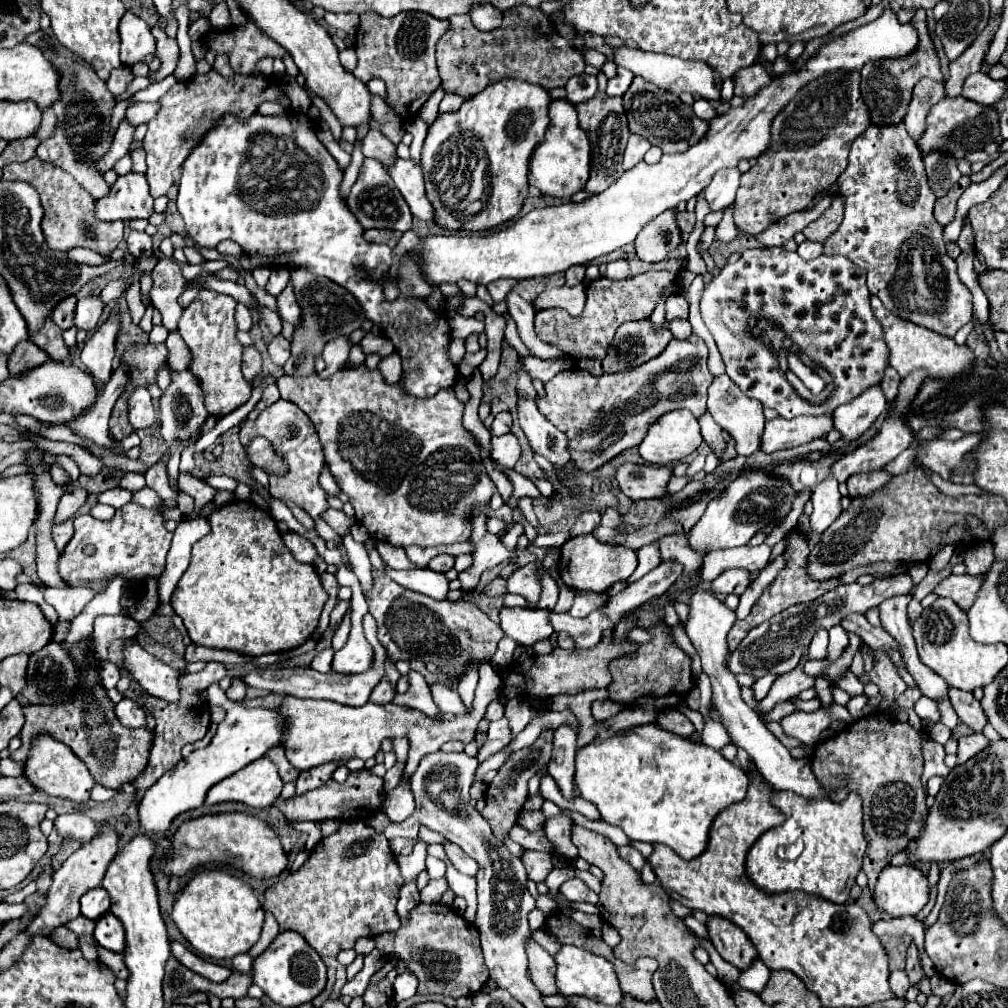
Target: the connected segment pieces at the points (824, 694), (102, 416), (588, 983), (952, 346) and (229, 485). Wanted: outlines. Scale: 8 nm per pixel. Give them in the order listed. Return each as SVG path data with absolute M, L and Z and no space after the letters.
M815 677L814 687L817 691L817 695L820 697L822 706L828 707L833 704L833 697L830 689L830 683L822 677Z
M118 367L112 373L110 381L106 383L104 391L100 393L96 405L90 407L90 411L86 411L86 415L80 415L76 419L76 423L66 423L66 425L70 429L74 429L78 435L96 441L102 447L108 447L110 443L114 443L114 439L110 439L110 433L108 433L108 419L110 419L114 403L124 393L124 387L128 381L126 377L128 377L126 369Z
M564 945L560 949L560 953L556 955L556 965L558 965L556 985L558 985L562 995L568 995L568 997L582 995L582 997L588 997L592 1001L606 1003L606 1005L620 1005L624 993L620 989L614 965L608 959L604 959L600 955L594 955L586 949L580 949L576 945Z
M872 297L872 309L874 309L876 319L884 327L886 343L890 347L890 365L898 371L900 377L906 377L914 369L928 369L930 377L948 379L948 377L954 377L956 373L964 371L966 367L970 367L970 363L974 361L974 355L972 355L972 351L968 347L962 347L954 339L938 335L938 333L934 333L934 331L926 329L926 327L920 327L916 323L900 319L898 315L890 313L882 305L882 301L878 297Z
M209 476L203 479L208 485L215 489L223 489L234 492L237 481L227 476Z

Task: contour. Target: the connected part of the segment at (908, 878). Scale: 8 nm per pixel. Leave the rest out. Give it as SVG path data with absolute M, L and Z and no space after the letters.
M888 865L876 883L876 905L890 917L916 915L928 903L928 879L910 865Z

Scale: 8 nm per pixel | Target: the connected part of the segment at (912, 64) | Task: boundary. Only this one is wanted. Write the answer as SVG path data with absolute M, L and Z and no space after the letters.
M916 11L912 19L914 27L918 27L920 33L920 47L914 51L914 55L908 55L906 59L880 59L878 63L868 63L866 69L862 69L862 83L860 83L860 93L864 103L870 107L870 119L874 125L896 125L904 121L906 107L912 99L912 89L922 77L928 77L932 81L944 83L942 71L940 71L940 59L936 55L928 25L926 25L926 11Z

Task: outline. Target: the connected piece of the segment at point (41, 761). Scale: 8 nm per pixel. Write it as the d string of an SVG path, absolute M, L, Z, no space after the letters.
M42 733L36 735L32 741L32 747L30 747L28 759L26 759L26 767L24 767L24 775L40 791L44 791L52 797L66 797L66 799L72 799L78 803L86 803L90 799L90 791L94 787L94 779L92 779L90 771L70 751L70 747L66 747L64 743L56 741L54 737L42 735Z

